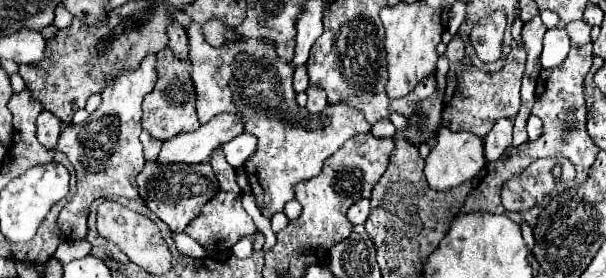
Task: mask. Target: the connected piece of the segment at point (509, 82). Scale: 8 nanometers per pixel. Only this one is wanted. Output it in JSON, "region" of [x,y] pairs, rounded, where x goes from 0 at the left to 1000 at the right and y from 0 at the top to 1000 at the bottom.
{"region":[[[757,122],[748,129],[748,144],[738,158],[734,201],[741,209],[741,259],[734,273],[738,324],[734,324],[731,453],[741,453],[741,468],[748,468],[748,475],[771,468],[784,489],[800,496],[804,475],[814,460],[814,446],[823,424],[850,424],[850,410],[856,403],[856,381],[860,381],[856,317],[860,317],[860,281],[863,281],[863,252],[866,252],[866,209],[870,209],[863,165],[847,173],[833,209],[830,245],[814,266],[800,266],[784,245],[764,237],[764,223],[761,223],[764,216],[764,151],[761,151]]]}

